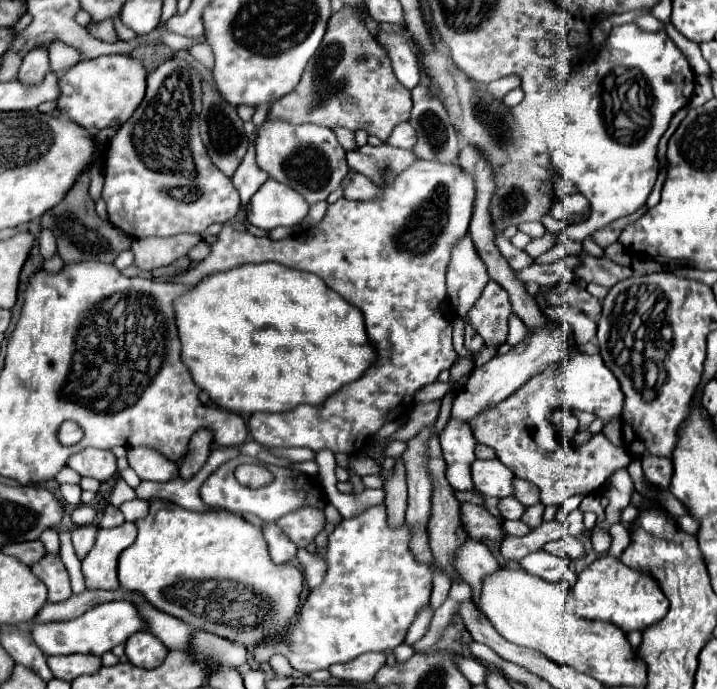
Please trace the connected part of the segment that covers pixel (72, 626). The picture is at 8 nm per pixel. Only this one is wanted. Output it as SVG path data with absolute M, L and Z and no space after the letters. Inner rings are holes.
M114 600L114 602L94 606L92 610L88 610L86 614L82 614L80 618L74 618L70 622L32 624L32 636L34 636L34 642L38 644L38 648L42 648L46 656L74 654L74 652L102 656L104 652L112 650L118 644L124 644L132 634L136 634L144 628L146 628L146 622L130 600ZM94 648L102 650L102 652L96 652Z

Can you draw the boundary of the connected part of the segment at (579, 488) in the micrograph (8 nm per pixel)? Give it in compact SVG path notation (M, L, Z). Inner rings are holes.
M553 365L548 367L539 376L534 376L532 380L528 380L520 390L516 390L512 396L508 396L504 402L500 402L498 406L492 406L488 410L484 410L480 416L476 416L470 426L472 426L472 432L476 436L478 442L490 446L496 450L496 456L498 460L502 460L518 478L524 478L524 480L530 480L532 484L538 486L540 490L540 502L544 506L562 506L570 496L588 496L588 494L598 494L604 486L604 482L620 468L626 468L630 458L628 454L620 448L620 446L614 446L602 432L594 434L590 438L590 442L586 444L580 444L580 446L562 446L556 438L556 430L554 430L554 424L548 420L548 412L552 412L556 409L551 409L549 403L546 403L546 396L548 390L554 390L553 380L551 374L556 370L552 368Z

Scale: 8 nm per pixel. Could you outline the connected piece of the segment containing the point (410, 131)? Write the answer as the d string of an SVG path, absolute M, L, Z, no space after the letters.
M402 122L394 128L394 132L390 134L390 138L386 140L386 144L396 146L396 148L412 148L416 142L416 134L414 128L408 126L408 122Z

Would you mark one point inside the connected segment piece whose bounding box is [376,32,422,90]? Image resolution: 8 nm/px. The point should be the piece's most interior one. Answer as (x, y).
(406, 67)

